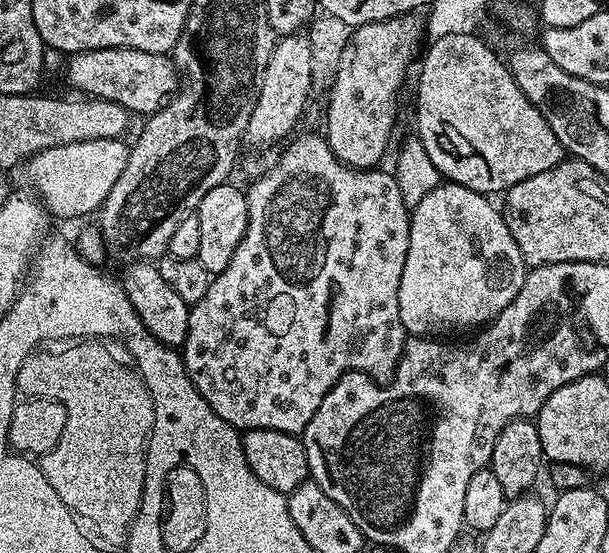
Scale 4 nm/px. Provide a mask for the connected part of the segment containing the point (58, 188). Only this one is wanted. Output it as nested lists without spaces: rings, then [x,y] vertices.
[[[86,139],[82,143],[66,143],[50,147],[36,153],[26,162],[28,177],[32,180],[35,196],[53,218],[84,217],[87,213],[95,214],[104,204],[110,187],[118,183],[118,175],[126,171],[126,161],[130,148],[127,140]]]

